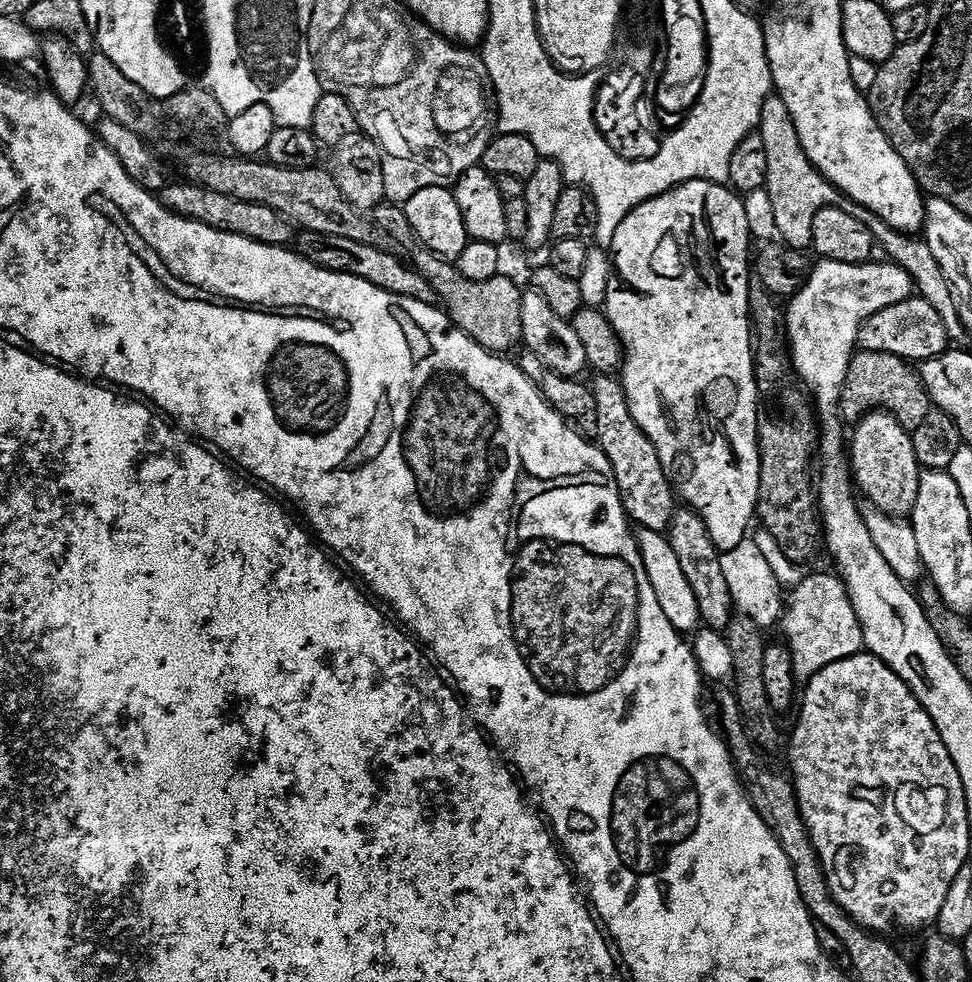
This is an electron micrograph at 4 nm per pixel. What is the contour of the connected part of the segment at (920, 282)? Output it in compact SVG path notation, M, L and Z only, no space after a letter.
M775 94L768 97L762 106L758 135L766 146L766 187L770 194L770 203L774 206L774 218L778 222L778 237L789 248L801 250L811 249L814 234L814 218L818 218L818 210L840 207L850 214L876 239L877 245L886 250L889 261L897 264L910 274L913 285L925 300L939 301L942 277L938 258L934 258L934 250L930 250L928 241L915 235L894 230L878 214L866 210L856 204L849 196L841 195L835 186L818 171L806 158L806 150L802 150L802 138L798 138L798 129L794 126L794 118L790 118L790 110L786 110L786 102Z

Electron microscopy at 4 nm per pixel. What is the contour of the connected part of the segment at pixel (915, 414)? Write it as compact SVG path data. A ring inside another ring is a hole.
M857 351L852 357L850 366L846 370L846 382L840 395L840 415L849 425L859 424L863 416L870 412L891 412L898 418L898 422L907 432L914 433L918 426L926 421L926 416L932 412L934 405L928 396L928 391L920 381L919 371L909 361L898 358L894 354L882 354L881 352Z

